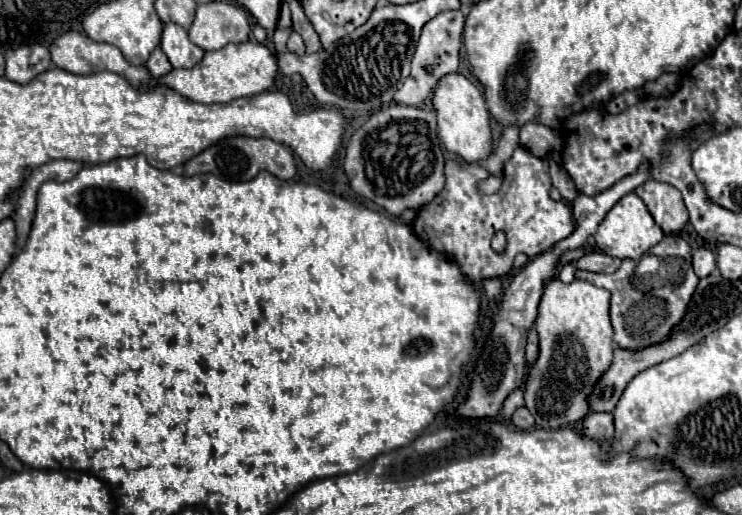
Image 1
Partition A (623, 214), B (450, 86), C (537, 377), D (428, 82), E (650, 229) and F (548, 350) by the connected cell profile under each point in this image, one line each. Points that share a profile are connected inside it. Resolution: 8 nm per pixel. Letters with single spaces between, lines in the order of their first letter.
A E
B
C F
D

